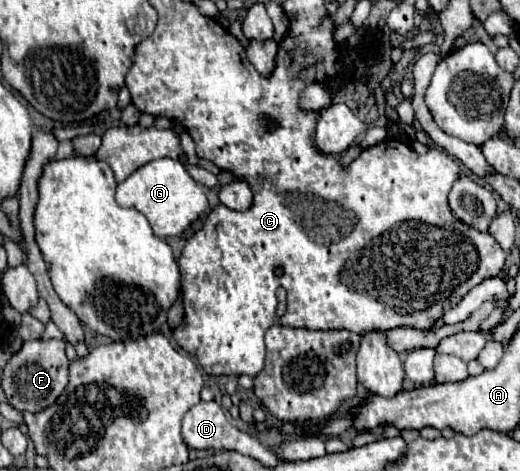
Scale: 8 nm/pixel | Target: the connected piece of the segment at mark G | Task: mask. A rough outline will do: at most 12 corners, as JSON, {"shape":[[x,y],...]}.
{"shape":[[159,158],[117,184],[117,204],[159,238],[209,206],[183,164]]}

